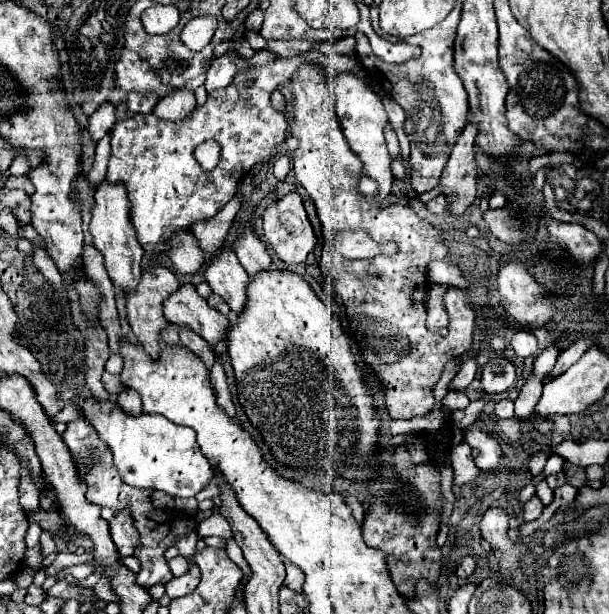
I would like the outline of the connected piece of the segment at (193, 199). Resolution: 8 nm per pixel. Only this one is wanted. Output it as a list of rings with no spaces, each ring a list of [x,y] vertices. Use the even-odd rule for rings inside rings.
[[[310,51],[304,57],[296,59],[270,59],[264,65],[252,65],[246,69],[240,69],[234,77],[234,81],[216,91],[210,93],[206,103],[202,107],[196,107],[188,117],[182,121],[164,121],[150,115],[132,115],[130,119],[124,119],[114,125],[112,129],[112,157],[108,163],[108,181],[122,181],[128,189],[128,197],[132,203],[132,223],[138,233],[138,241],[146,249],[148,255],[162,253],[166,247],[166,239],[172,235],[176,229],[190,229],[194,221],[198,219],[208,219],[214,217],[234,195],[238,189],[238,183],[242,175],[246,175],[256,163],[260,161],[270,161],[276,153],[276,147],[284,143],[286,133],[288,133],[288,123],[282,111],[276,111],[270,103],[270,93],[284,81],[290,79],[290,75],[300,67],[300,63],[310,57],[310,61],[320,63],[330,77],[336,77],[338,73],[356,73],[358,71],[358,61],[354,57],[344,57],[344,55],[324,55],[320,51]],[[204,141],[216,141],[222,151],[220,151],[220,161],[218,165],[206,173],[202,171],[200,163],[194,157],[194,149],[204,143]]]

